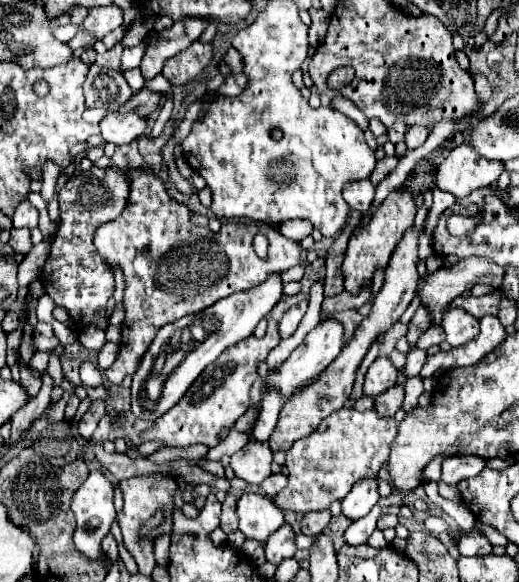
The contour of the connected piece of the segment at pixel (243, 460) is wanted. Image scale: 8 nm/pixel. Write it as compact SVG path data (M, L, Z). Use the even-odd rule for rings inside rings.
M249 440L239 452L231 456L231 468L235 476L245 480L251 486L259 486L271 474L273 452L267 442Z

